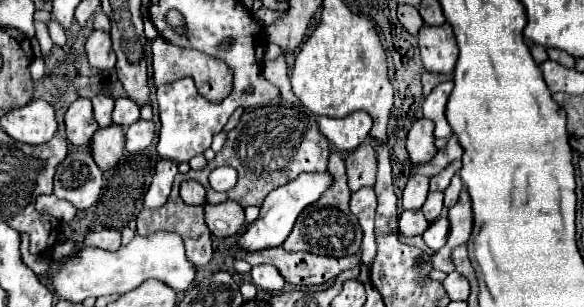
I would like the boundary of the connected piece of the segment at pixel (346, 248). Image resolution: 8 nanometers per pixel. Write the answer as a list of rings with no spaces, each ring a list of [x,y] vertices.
[[[330,154],[328,162],[328,172],[332,174],[332,186],[310,206],[306,206],[290,236],[284,240],[284,250],[298,252],[306,250],[312,254],[326,254],[326,256],[344,256],[344,254],[354,254],[360,250],[360,240],[362,240],[362,230],[356,220],[356,216],[350,212],[348,202],[350,202],[350,188],[346,184],[346,170],[344,170],[344,160],[340,154]]]

